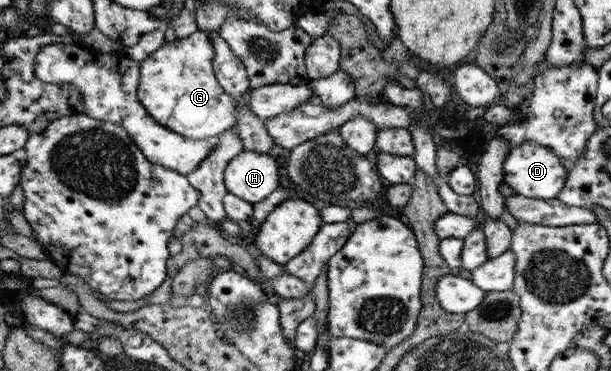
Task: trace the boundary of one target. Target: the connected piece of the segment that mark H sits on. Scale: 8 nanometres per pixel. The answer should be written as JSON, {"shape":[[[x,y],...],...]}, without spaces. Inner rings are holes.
{"shape":[[[242,151],[225,170],[228,194],[250,204],[268,199],[279,186],[278,180],[278,164],[270,154],[261,152]]]}

